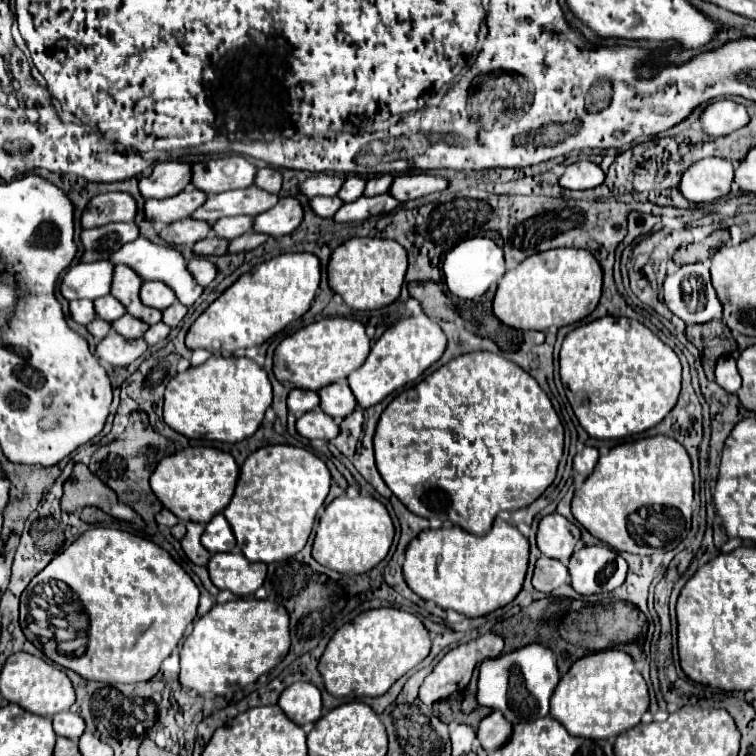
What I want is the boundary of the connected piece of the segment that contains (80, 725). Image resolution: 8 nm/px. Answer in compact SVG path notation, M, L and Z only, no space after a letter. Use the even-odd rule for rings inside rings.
M60 712L54 716L54 732L56 736L66 736L70 740L78 740L86 730L86 724L78 714Z

